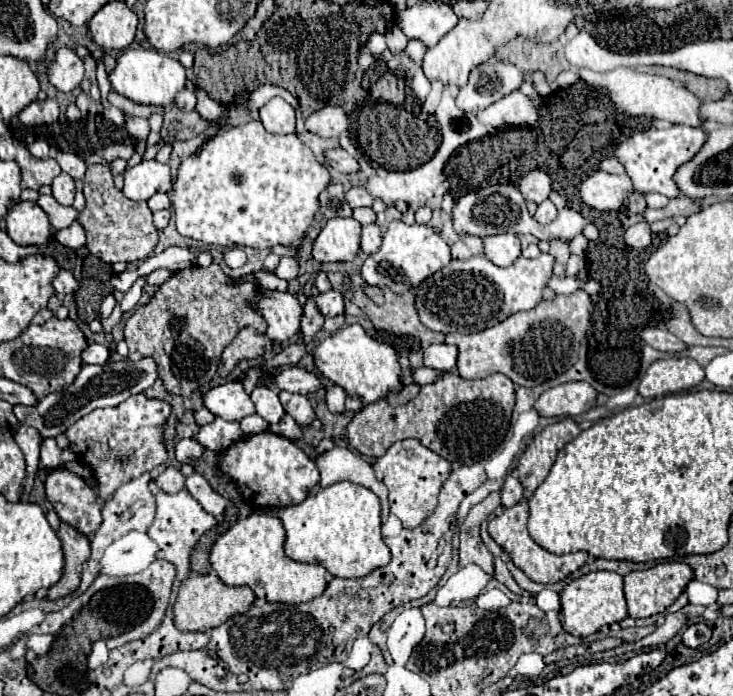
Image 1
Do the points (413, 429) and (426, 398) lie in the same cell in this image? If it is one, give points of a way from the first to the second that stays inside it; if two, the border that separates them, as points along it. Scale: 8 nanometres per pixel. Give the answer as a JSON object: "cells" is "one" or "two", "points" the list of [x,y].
{"cells":"one","points":[[421,416]]}

